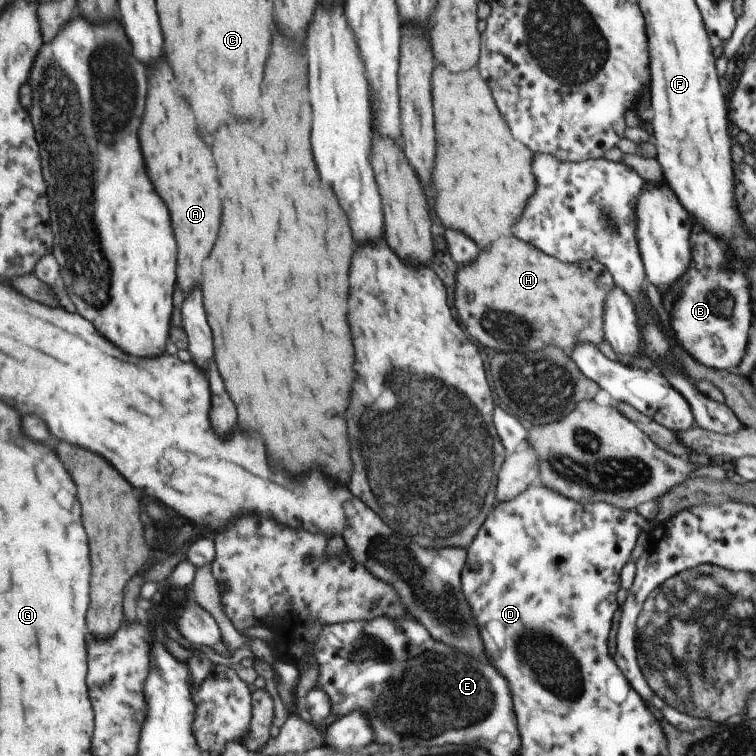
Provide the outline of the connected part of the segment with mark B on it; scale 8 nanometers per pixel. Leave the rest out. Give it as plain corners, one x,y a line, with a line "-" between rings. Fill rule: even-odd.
693,224
693,268
687,268
685,276
680,276
671,287
658,292
662,297
663,308
669,314
670,332
677,343
694,360
703,366
717,370
734,371
747,354
749,328
751,328
751,304
747,290
747,278
745,275
733,274
727,268
729,248
725,248
719,240
715,240
711,234
707,234
699,224

